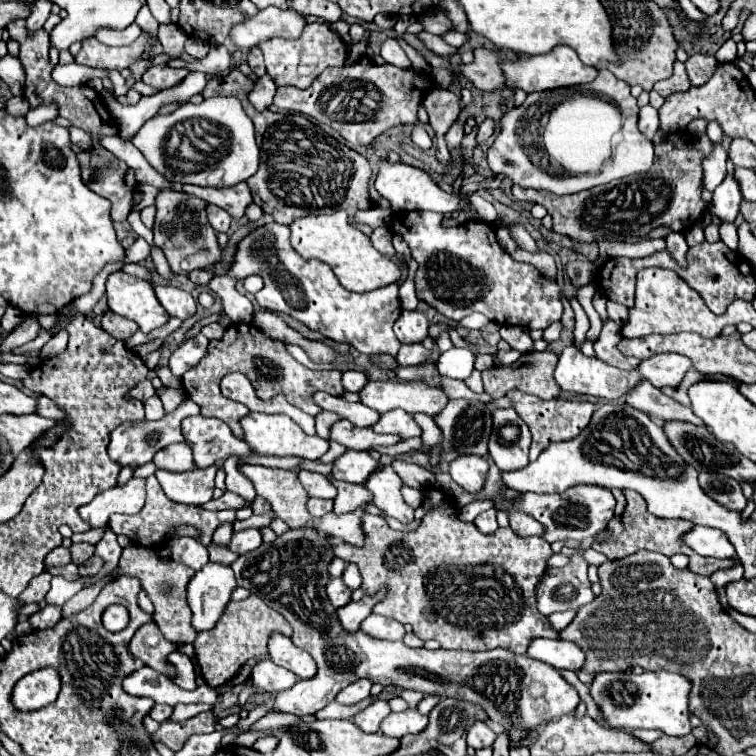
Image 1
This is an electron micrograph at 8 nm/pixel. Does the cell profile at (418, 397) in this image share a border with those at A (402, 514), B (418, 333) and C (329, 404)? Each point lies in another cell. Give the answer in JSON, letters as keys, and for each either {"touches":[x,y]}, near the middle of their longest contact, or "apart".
{"A":"apart","B":"apart","C":{"touches":[370,407]}}

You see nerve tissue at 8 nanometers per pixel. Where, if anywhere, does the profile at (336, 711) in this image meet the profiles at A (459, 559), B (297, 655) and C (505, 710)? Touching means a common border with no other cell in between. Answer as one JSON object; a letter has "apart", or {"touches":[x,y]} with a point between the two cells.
{"A":"apart","B":"apart","C":{"touches":[325,706]}}

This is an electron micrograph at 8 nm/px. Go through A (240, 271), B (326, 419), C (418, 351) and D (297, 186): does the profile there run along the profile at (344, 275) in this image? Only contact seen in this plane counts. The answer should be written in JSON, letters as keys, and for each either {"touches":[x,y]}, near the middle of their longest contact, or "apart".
{"A":{"touches":[332,269]},"B":"apart","C":"apart","D":{"touches":[323,213]}}

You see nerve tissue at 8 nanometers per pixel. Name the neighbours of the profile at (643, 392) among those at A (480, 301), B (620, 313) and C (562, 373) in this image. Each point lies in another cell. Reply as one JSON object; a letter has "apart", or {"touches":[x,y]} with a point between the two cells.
{"A":"apart","B":"apart","C":{"touches":[632,389]}}

